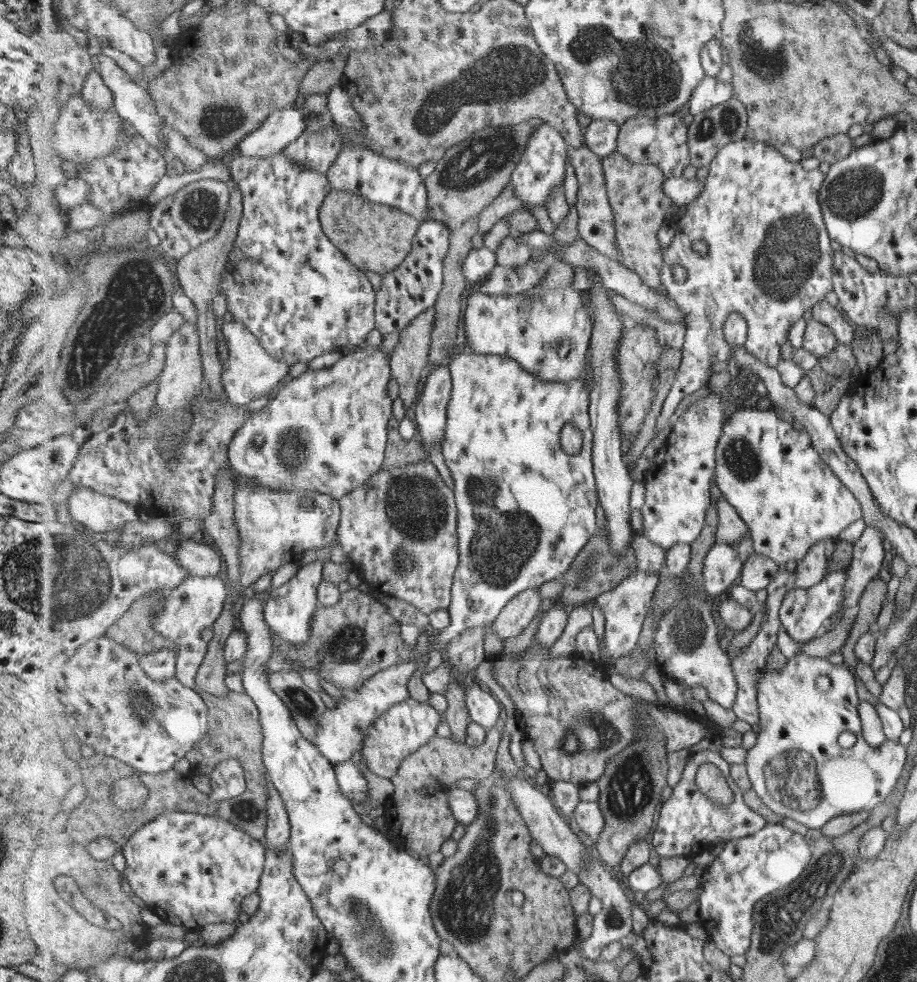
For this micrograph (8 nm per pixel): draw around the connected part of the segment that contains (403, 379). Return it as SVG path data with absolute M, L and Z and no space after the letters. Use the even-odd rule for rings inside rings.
M433 305L430 309L423 311L415 320L409 323L407 328L400 331L397 344L391 353L392 376L398 383L400 389L399 399L405 403L405 408L416 410L417 386L421 382L423 370L429 364L429 352L431 348L431 338L433 338L433 328L437 320L437 307Z

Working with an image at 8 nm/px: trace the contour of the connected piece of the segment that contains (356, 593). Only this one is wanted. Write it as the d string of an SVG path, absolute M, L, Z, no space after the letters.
M351 589L341 594L336 606L320 605L312 617L311 626L312 636L309 641L305 641L305 645L291 646L271 630L273 649L284 653L291 663L318 669L321 676L325 676L342 691L360 690L366 681L379 672L411 662L413 650L401 637L401 624L387 612L385 605L372 598L370 592Z

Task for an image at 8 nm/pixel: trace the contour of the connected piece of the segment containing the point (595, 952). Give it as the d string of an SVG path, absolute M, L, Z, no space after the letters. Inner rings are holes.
M591 855L589 858L591 861L589 861L587 869L580 874L580 882L589 888L591 894L602 900L602 910L593 916L593 929L590 937L586 939L577 938L575 945L581 948L587 958L597 961L607 944L611 944L615 940L619 941L633 931L633 920L631 920L631 904L633 902L629 901L625 890L623 890L624 881L611 876L611 873L605 870L601 860L593 859Z

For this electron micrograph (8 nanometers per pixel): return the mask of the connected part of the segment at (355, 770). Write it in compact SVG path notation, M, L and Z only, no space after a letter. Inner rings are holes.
M349 759L335 764L337 780L340 781L341 790L349 797L351 802L361 803L369 799L369 784L359 770L357 762Z

